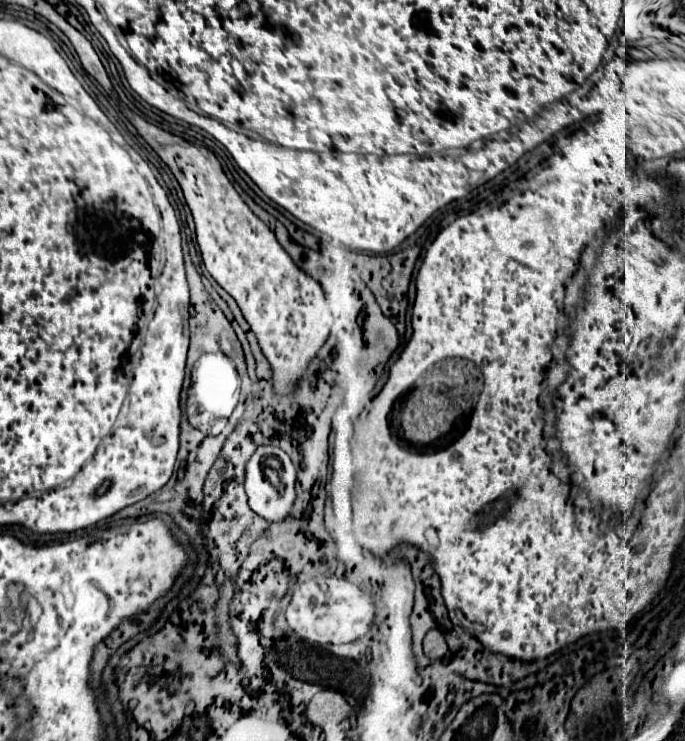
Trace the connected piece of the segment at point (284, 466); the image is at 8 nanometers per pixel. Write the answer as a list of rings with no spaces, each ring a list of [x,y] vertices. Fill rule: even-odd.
[[[259,446],[259,450],[255,450],[251,460],[247,462],[245,492],[249,496],[249,508],[267,522],[281,522],[289,518],[295,502],[295,466],[289,460],[289,456],[277,446]],[[269,466],[281,466],[281,476],[275,476],[277,472],[271,470]],[[271,474],[277,478],[275,482],[271,480]]]

